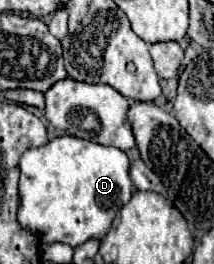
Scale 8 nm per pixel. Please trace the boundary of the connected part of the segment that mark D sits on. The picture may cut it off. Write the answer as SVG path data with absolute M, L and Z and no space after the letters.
M68 134L46 146L28 148L20 158L18 224L34 232L42 244L62 242L76 248L90 238L102 240L114 216L132 196L128 166L128 156L120 148Z

